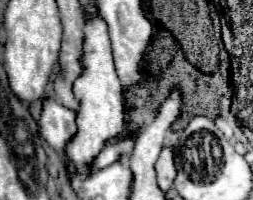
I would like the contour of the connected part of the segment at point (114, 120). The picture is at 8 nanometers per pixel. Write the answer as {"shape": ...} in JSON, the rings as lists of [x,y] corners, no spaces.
{"shape":[[[90,17],[86,25],[86,45],[84,45],[84,73],[74,83],[74,95],[80,101],[80,109],[76,113],[78,133],[66,147],[66,159],[74,163],[74,171],[68,173],[70,179],[86,179],[90,175],[88,163],[94,155],[98,155],[104,147],[104,141],[108,137],[114,137],[122,133],[124,127],[124,115],[122,115],[122,83],[116,75],[114,61],[112,61],[112,49],[110,49],[110,37],[106,31],[106,23],[102,23],[102,17]]]}

